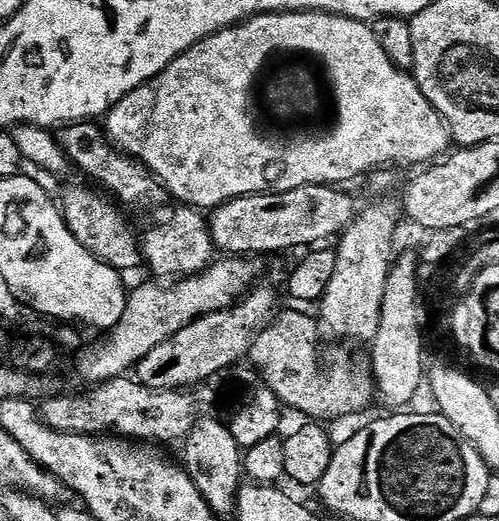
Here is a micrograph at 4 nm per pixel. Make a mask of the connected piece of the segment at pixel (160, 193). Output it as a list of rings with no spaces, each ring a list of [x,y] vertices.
[[[98,121],[73,122],[70,126],[62,127],[58,131],[57,141],[77,170],[79,168],[81,173],[88,174],[92,178],[90,179],[92,183],[100,182],[95,184],[102,187],[108,195],[118,199],[120,203],[125,202],[141,214],[155,214],[163,209],[166,211],[172,205],[172,196],[161,185],[157,175],[141,160],[131,158],[111,145],[104,127]]]

